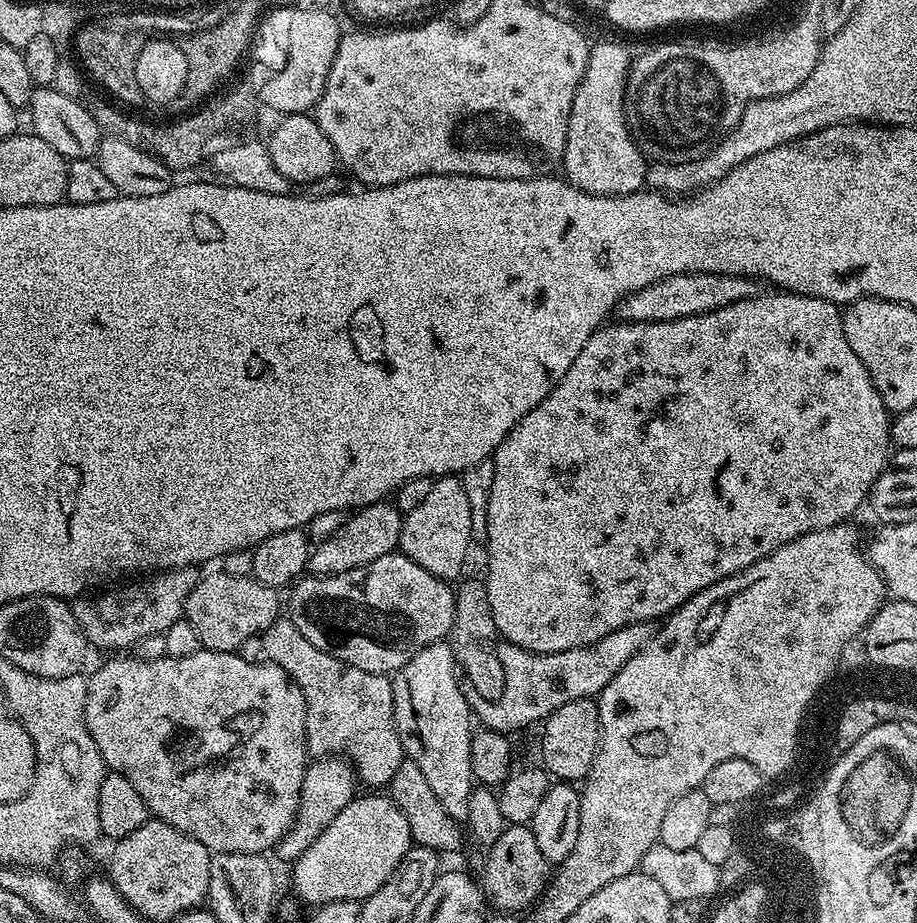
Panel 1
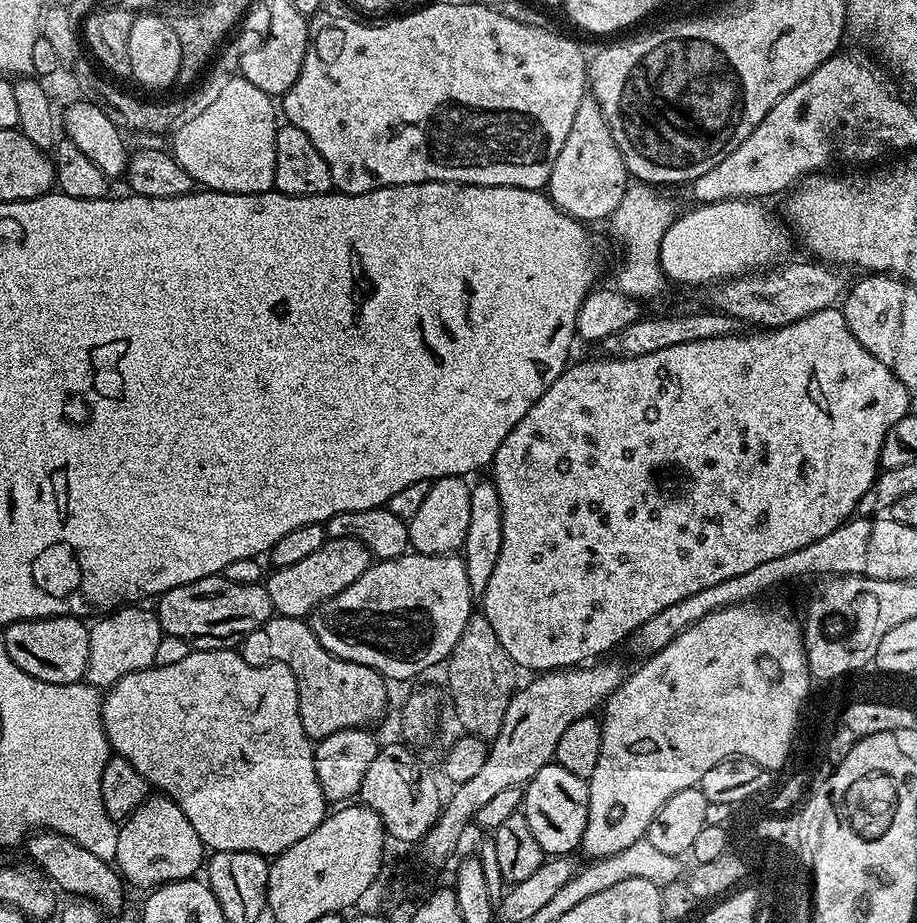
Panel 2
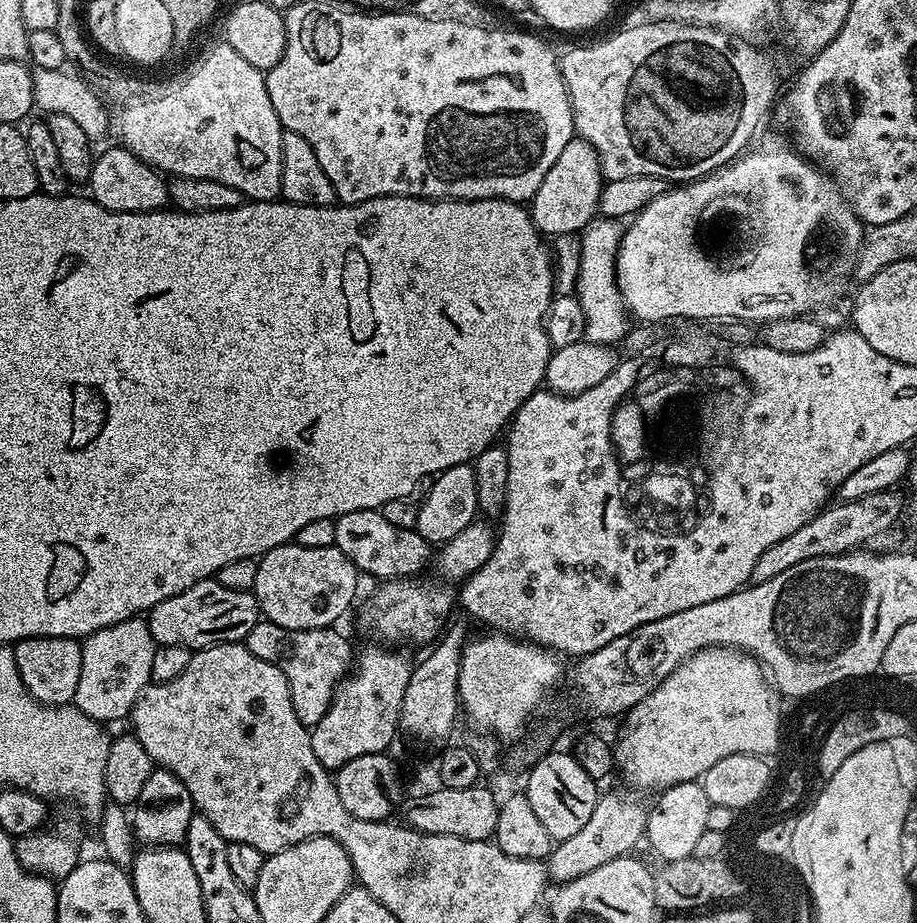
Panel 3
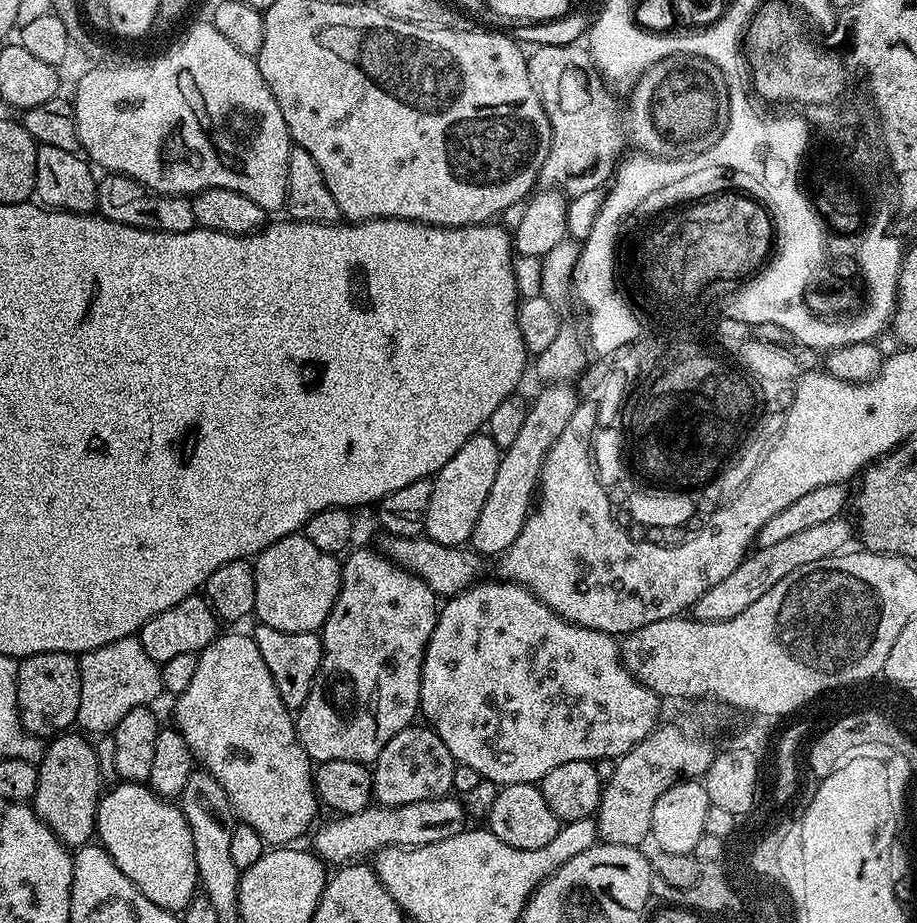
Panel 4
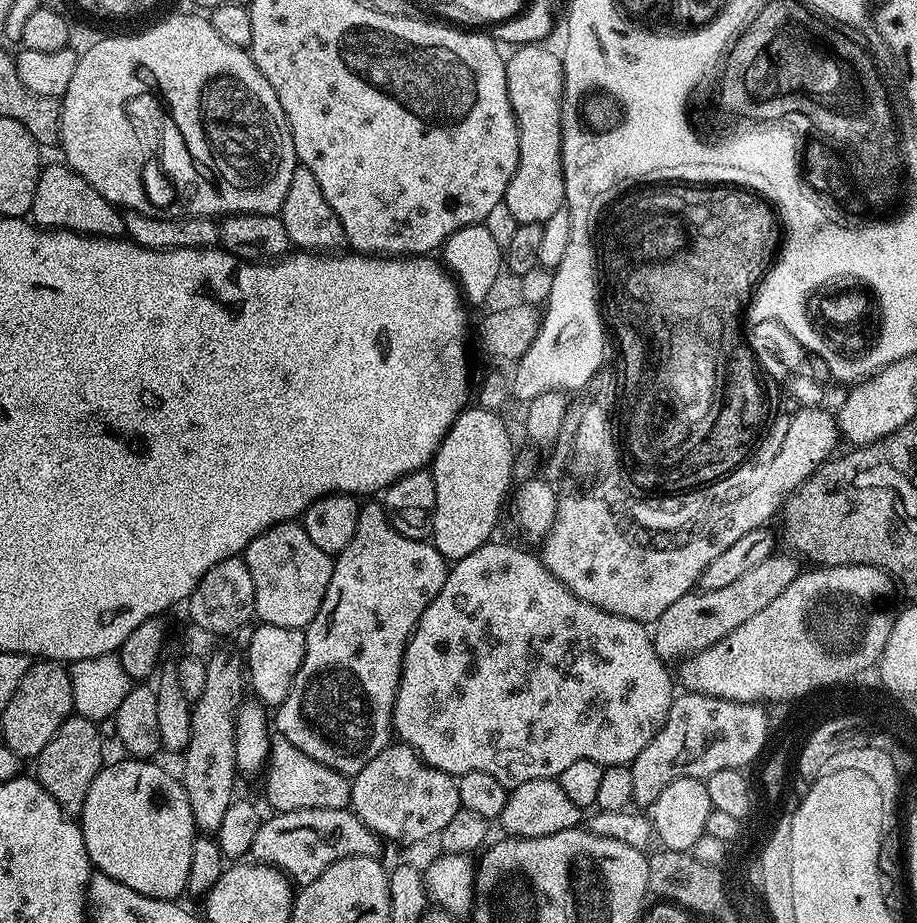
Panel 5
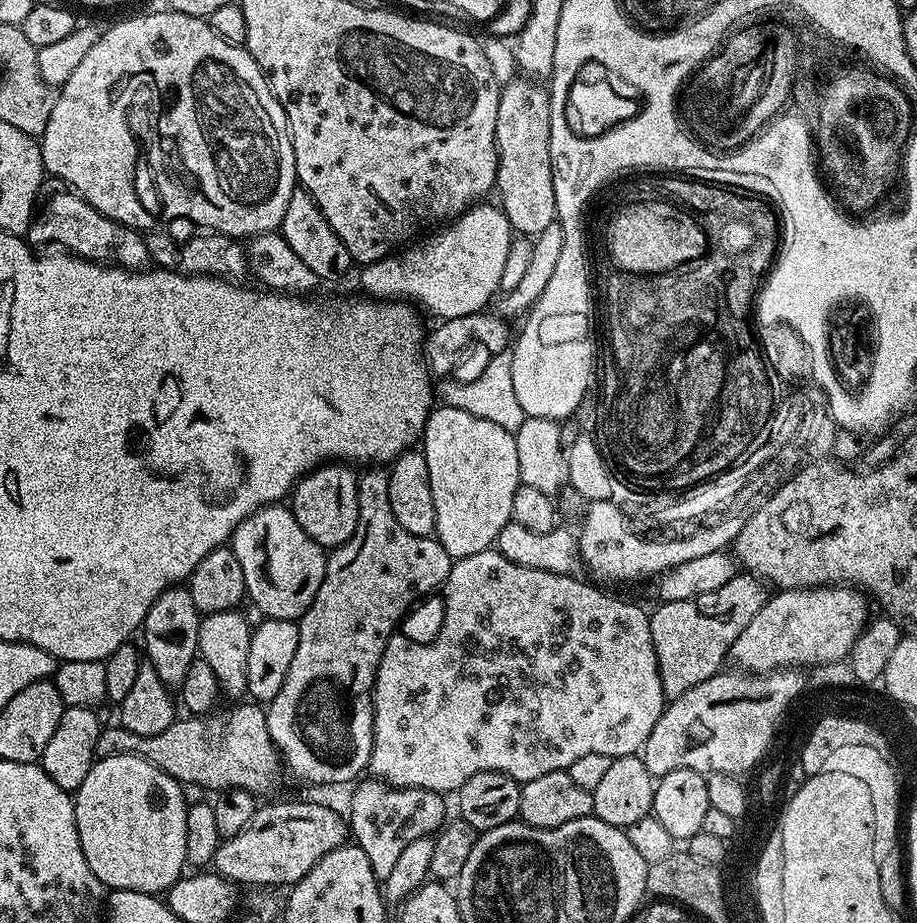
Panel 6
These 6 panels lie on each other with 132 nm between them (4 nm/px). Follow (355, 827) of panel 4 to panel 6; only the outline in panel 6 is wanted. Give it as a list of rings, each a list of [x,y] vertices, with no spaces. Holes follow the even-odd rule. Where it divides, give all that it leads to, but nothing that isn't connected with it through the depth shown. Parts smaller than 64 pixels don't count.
[[[280,800],[277,804],[261,803],[256,809],[254,818],[250,818],[250,824],[246,830],[238,834],[221,839],[218,850],[214,854],[211,867],[219,875],[226,877],[238,886],[244,884],[285,884],[291,886],[298,883],[319,860],[330,850],[341,848],[349,839],[350,829],[345,817],[340,816],[332,808],[324,804],[307,804],[300,800]]]

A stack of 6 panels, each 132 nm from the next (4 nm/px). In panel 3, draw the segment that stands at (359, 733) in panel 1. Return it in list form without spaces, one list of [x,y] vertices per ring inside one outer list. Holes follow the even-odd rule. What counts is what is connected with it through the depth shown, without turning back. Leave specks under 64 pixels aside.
[[[261,619],[254,630],[250,630],[246,641],[248,649],[258,654],[262,662],[270,662],[270,666],[278,666],[278,670],[286,674],[290,698],[294,702],[294,714],[298,714],[298,722],[302,722],[309,730],[316,727],[322,714],[326,714],[337,686],[346,679],[354,664],[351,642],[336,631],[335,627],[286,630]]]

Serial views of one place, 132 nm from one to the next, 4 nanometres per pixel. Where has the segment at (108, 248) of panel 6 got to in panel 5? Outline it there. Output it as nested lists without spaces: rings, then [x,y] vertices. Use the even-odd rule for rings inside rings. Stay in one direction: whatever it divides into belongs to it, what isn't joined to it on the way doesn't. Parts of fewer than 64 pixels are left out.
[[[63,162],[57,164],[45,163],[40,170],[38,186],[34,190],[34,202],[30,213],[31,223],[45,230],[63,230],[80,232],[84,236],[110,236],[120,238],[125,235],[124,217],[117,208],[86,178],[82,178],[75,170]]]

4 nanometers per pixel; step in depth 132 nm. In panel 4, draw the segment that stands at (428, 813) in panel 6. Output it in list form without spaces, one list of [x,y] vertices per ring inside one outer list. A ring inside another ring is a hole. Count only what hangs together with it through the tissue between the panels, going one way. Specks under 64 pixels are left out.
[[[430,726],[403,728],[377,754],[371,765],[372,795],[377,805],[386,808],[406,806],[410,802],[426,802],[453,791],[452,779],[457,763],[452,759],[446,742]]]

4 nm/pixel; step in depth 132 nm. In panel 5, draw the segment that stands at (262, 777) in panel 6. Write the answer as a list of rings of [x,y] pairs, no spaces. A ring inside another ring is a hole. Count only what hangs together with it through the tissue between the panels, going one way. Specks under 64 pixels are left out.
[[[273,735],[268,749],[268,762],[264,776],[264,796],[276,812],[294,810],[338,810],[352,803],[352,782],[338,770],[302,754],[287,738]]]

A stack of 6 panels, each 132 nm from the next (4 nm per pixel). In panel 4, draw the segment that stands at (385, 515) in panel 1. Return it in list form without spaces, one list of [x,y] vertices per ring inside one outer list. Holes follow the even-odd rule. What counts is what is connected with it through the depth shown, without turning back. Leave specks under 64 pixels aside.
[[[302,534],[287,536],[262,550],[254,560],[256,576],[256,606],[254,616],[257,621],[274,630],[283,632],[316,632],[323,629],[326,618],[331,614],[334,602],[340,593],[341,561],[331,552],[318,550]]]

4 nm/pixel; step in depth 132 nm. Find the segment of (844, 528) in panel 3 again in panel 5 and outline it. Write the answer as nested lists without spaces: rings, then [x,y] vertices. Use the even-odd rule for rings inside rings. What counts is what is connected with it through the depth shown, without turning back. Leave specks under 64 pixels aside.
[[[774,554],[758,566],[753,566],[747,574],[741,574],[730,586],[722,586],[720,590],[693,590],[687,592],[678,602],[673,602],[661,616],[654,621],[652,632],[652,644],[656,647],[657,654],[665,662],[679,661],[697,652],[714,646],[722,638],[730,634],[730,630],[738,630],[746,622],[746,618],[754,618],[758,610],[770,606],[790,582],[799,576],[802,571],[802,564],[795,555],[780,556]]]

